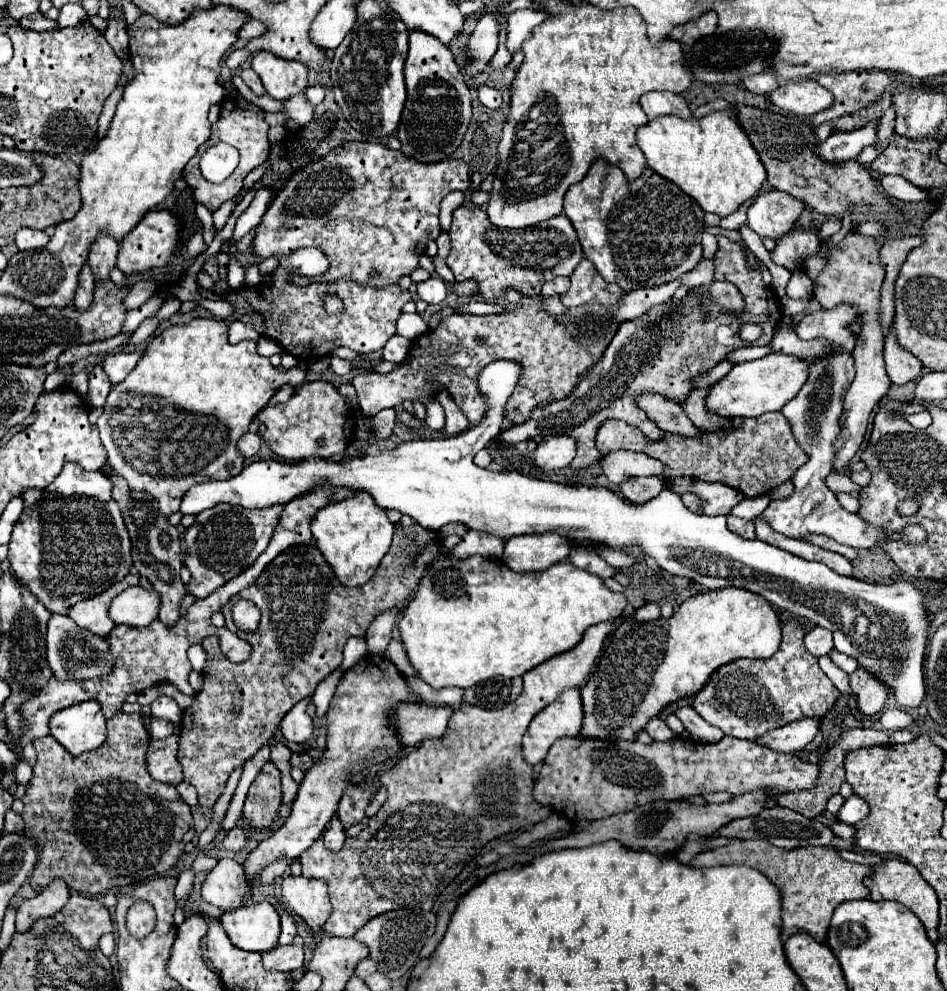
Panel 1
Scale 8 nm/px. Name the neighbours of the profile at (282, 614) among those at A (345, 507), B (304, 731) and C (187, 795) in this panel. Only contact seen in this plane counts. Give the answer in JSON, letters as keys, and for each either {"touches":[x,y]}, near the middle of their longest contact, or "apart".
{"A":{"touches":[336,574]},"B":{"touches":[291,708]},"C":{"touches":[194,788]}}

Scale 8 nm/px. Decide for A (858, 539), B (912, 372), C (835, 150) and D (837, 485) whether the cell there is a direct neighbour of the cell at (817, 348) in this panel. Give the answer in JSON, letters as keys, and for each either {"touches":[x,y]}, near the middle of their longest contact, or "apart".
{"A":{"touches":[811,340]},"B":"apart","C":"apart","D":"apart"}

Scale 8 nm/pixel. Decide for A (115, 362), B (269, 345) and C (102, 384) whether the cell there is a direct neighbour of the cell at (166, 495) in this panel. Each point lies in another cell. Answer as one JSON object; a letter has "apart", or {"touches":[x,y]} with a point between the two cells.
{"A":{"touches":[130,371]},"B":{"touches":[259,352]},"C":{"touches":[107,395]}}

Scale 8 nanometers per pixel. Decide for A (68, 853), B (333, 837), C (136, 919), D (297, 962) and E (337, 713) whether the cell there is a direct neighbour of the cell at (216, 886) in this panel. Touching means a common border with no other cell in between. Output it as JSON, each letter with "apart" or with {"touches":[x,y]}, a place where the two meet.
{"A":"apart","B":"apart","C":"apart","D":"apart","E":{"touches":[244,873]}}

